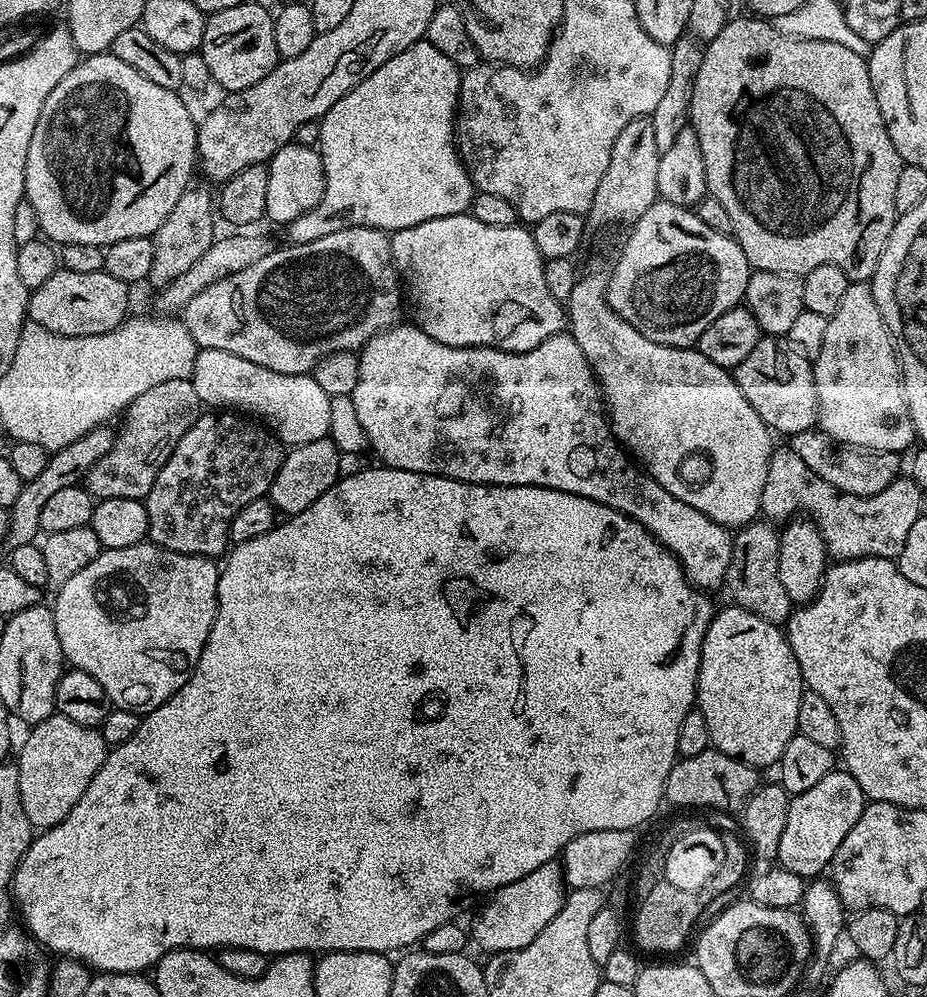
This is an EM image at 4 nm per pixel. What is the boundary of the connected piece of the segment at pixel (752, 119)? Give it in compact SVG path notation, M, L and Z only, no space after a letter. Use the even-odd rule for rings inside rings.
M737 18L712 40L707 41L703 49L704 57L694 78L693 97L689 106L690 127L696 132L698 146L702 150L702 162L706 170L708 195L718 198L726 214L730 214L731 235L742 246L749 265L758 272L777 272L787 276L803 278L817 266L838 266L848 275L849 281L868 282L876 273L882 250L896 225L897 210L894 206L894 193L898 187L898 174L902 174L905 162L894 150L886 122L882 122L882 110L878 110L878 98L870 82L868 61L854 54L838 42L818 42L817 40L799 40L777 30L775 23L764 18Z

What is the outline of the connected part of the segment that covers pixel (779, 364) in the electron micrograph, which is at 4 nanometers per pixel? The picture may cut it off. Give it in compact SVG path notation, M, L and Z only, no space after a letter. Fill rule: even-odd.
M765 335L742 358L742 362L734 370L736 385L742 394L746 394L746 402L754 406L758 418L773 433L785 432L790 438L799 432L810 432L817 427L820 407L818 406L818 390L812 373L813 361L808 360L800 352L784 345L783 339Z

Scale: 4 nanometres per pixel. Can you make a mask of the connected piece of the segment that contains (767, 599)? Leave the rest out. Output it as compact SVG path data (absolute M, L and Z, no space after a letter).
M757 518L733 535L730 566L724 575L724 584L732 595L731 603L735 607L750 610L771 624L784 626L788 623L794 605L782 587L782 578L778 578L780 533L767 523L771 524L767 519Z

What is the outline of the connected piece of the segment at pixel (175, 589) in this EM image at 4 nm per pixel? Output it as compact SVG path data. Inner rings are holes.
M141 542L134 546L122 546L121 548L105 548L100 551L98 558L90 562L90 566L78 570L74 578L69 578L62 587L55 589L56 604L51 605L54 626L58 630L58 642L62 642L65 661L71 667L82 670L106 690L109 701L115 707L125 708L137 714L153 712L158 706L162 706L175 692L182 690L186 682L192 677L196 669L198 658L206 646L206 638L212 629L212 623L216 617L216 599L218 598L218 582L220 581L220 568L215 559L207 556L195 556L194 554L178 554L174 550L166 550L162 546L151 542Z

